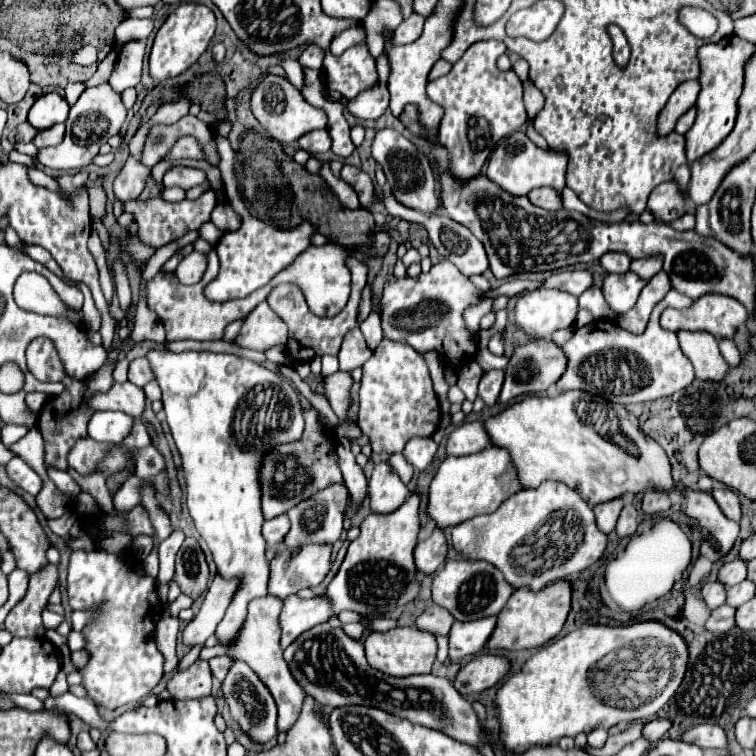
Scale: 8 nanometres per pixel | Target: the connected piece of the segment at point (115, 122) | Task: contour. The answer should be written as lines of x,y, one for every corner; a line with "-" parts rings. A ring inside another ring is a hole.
101,83
97,87
89,87
81,97
79,101
71,107
69,111
69,117
65,121
67,125
67,135
65,135
65,141
61,145
55,145
55,147
45,147
45,149
39,149
35,159
49,167
49,169
59,169
59,171
81,171
83,167
91,165
93,157
99,153
99,147
103,143
107,143
109,137
113,137
115,133
119,133
123,121
125,121
125,115
127,115
127,109
125,105
121,103
121,95
115,93
109,83

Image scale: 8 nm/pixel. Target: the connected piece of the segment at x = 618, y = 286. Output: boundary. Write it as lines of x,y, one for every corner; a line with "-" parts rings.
633,271
623,275
607,275
603,281
603,295
613,311
627,313
637,303
637,297
647,283
649,281
641,279

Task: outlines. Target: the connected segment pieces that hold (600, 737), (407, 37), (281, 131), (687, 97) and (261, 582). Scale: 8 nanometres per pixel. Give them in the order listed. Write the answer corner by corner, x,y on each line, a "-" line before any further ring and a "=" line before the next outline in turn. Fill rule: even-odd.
597,729
597,731
591,731
591,733
587,735
587,745
593,747
593,749
603,747
605,741
607,741
607,731
605,731
605,729
=
411,15
409,19
405,19
399,27
397,33
393,35
393,43
396,45
410,44
411,41
417,41
423,33
423,17
421,15
=
273,75
273,77
265,77
251,93
249,99
251,105
251,113
255,115
255,119
263,125
263,129
281,143
293,143
299,139
299,135
305,135
309,131
315,129
325,129
327,127
327,113
319,107
309,105
301,91
297,87
293,87
293,83
287,77
281,75
=
699,81
683,83
681,87
677,87
677,91
673,91
673,95
667,101
667,107
663,107
661,115
659,115
661,125
657,125
657,129
659,129
657,133
661,137
665,137
673,131
677,119
695,105
697,95
699,95
=
163,349
163,351
149,351
147,361
151,363
157,383
163,391
163,407
167,413
173,441
181,455
181,467
183,467
185,485
187,485
187,507
195,521
195,527
199,535
205,539
209,551
213,553
213,559
221,575
241,579
241,591
237,591
237,595
233,597
229,611
225,613
223,621
217,625
217,631
215,631
219,637
219,643
229,643
229,639
237,635
237,631
241,629
241,623
245,621
245,607
249,599
267,595
269,561
265,559
267,547
261,535
261,527
265,523
265,517
261,511
261,463
263,463
263,453
269,453
277,445
293,443
301,439
303,429
305,429
301,395
295,389
291,389
289,383
281,383
281,377
269,371
265,365
259,365
249,359
241,359
237,355
207,353
207,351
171,353
-
259,385
277,385
285,393
285,397
291,403
289,427
285,429
279,427
277,431
257,429
257,421
253,421
253,409
249,407
249,403
245,407
243,401

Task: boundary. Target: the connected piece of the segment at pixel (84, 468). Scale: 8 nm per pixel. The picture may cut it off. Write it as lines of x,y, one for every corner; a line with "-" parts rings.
89,436
81,438
68,453
67,461
69,467
75,469
81,475
91,475
95,471
95,463
99,463
99,459
103,459
103,455
111,447
113,445
99,443

